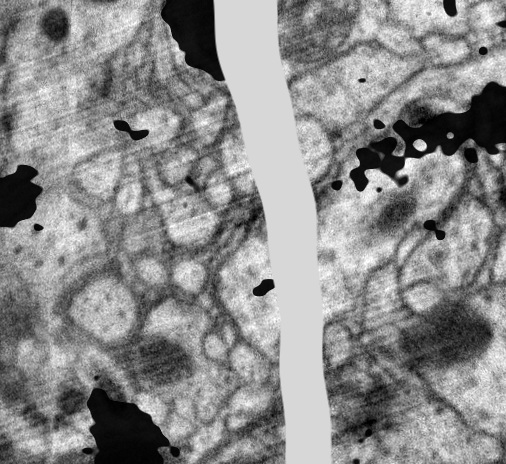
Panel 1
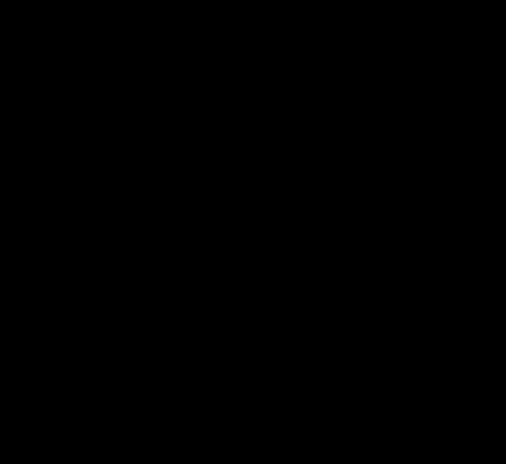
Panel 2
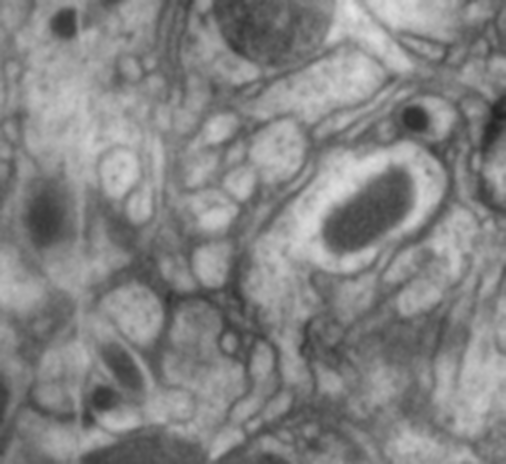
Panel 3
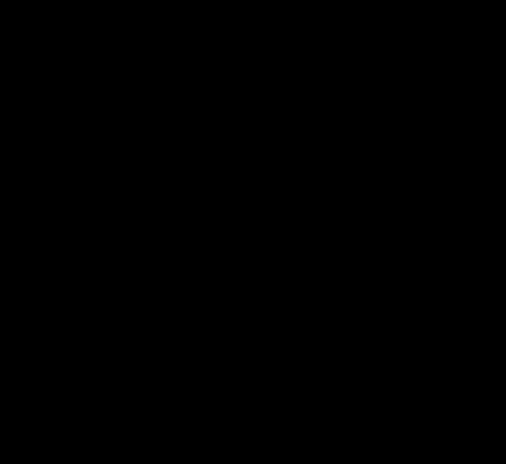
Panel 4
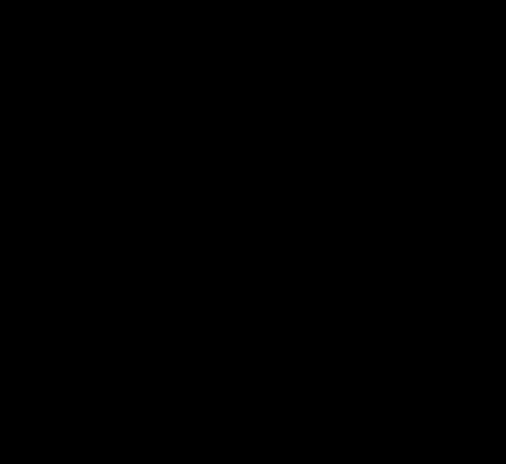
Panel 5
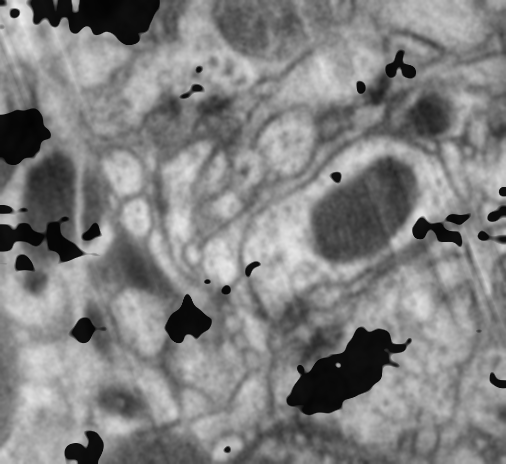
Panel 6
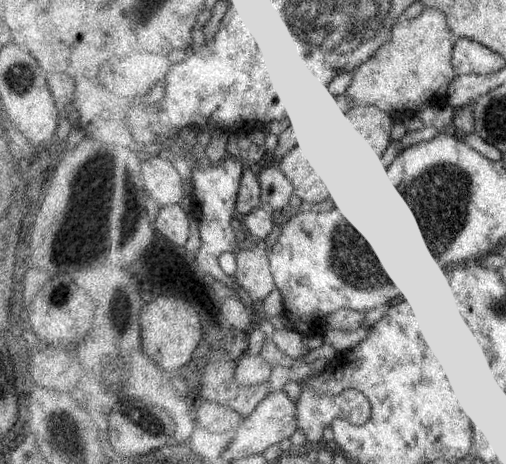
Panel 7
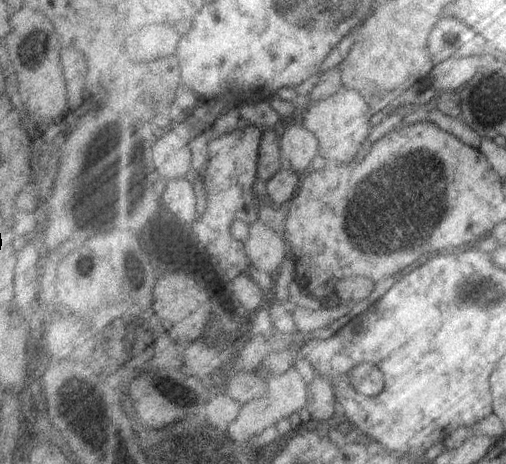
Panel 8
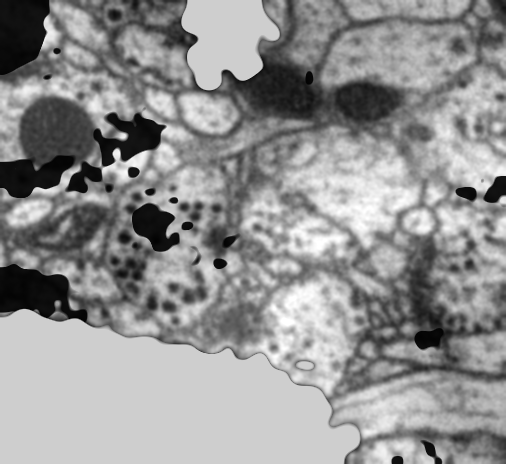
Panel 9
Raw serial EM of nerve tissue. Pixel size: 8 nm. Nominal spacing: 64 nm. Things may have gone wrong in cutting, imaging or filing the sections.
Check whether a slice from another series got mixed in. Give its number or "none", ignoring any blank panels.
9

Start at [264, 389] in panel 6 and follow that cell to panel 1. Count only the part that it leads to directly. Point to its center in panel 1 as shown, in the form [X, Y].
[249, 362]

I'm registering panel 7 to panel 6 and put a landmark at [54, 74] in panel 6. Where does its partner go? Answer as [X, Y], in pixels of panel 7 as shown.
[93, 80]

